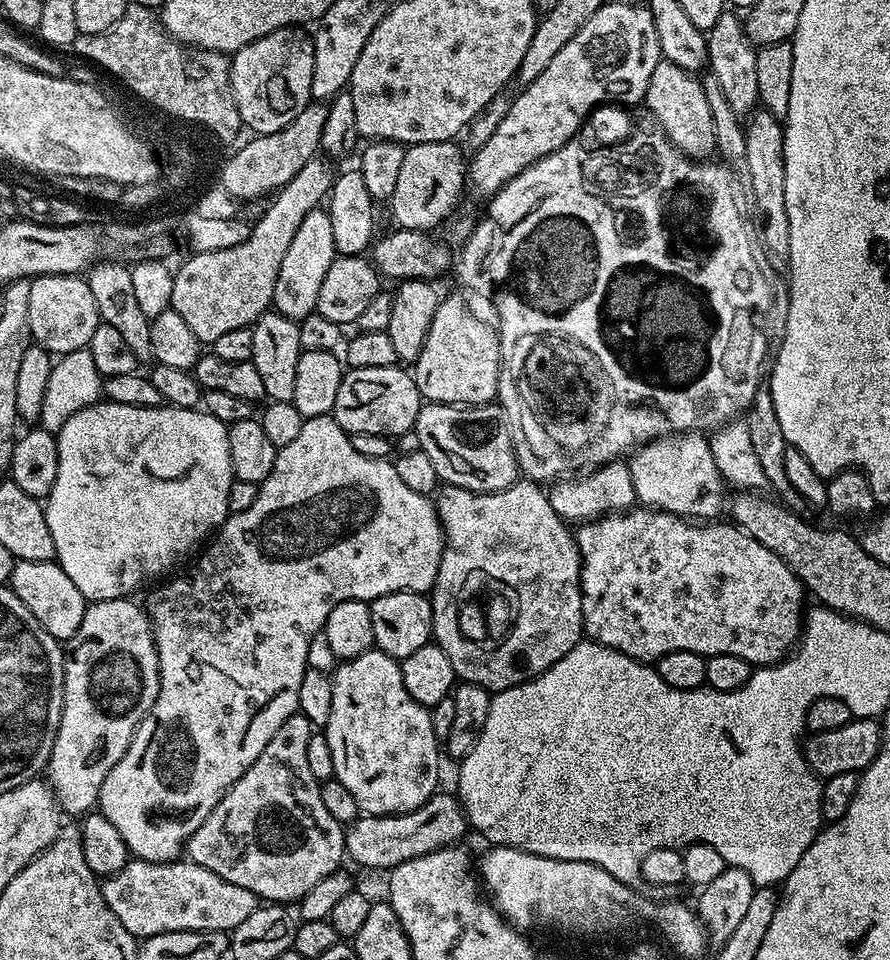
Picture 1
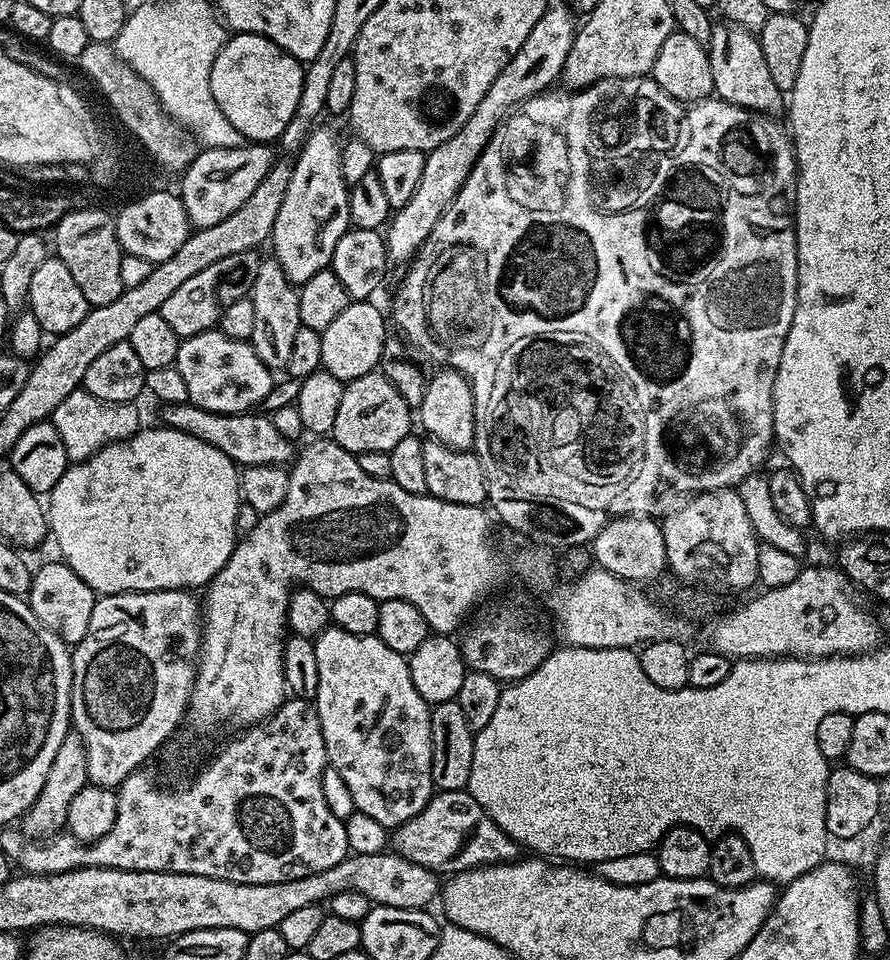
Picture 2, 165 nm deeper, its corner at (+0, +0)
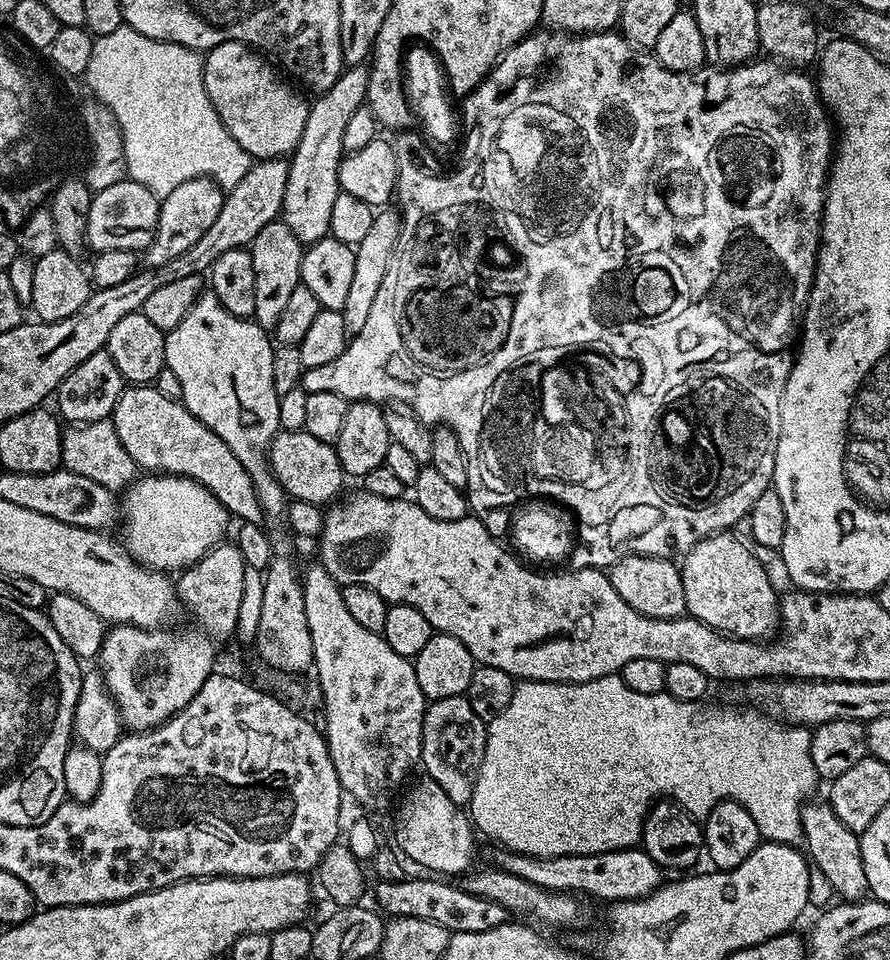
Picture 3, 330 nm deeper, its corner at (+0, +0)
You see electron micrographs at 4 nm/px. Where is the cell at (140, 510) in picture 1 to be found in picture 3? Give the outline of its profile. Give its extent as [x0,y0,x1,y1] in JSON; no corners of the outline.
[122,474,230,574]

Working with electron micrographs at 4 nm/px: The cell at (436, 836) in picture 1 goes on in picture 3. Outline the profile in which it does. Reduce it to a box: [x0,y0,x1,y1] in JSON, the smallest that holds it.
[491,847,662,902]

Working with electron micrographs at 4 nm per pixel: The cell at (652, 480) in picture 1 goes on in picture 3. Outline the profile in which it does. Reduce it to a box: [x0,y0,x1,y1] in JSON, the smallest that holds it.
[679,531,781,642]

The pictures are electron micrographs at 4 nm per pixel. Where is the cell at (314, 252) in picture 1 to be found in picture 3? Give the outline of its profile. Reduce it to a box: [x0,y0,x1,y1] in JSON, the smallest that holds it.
[282,66,368,246]

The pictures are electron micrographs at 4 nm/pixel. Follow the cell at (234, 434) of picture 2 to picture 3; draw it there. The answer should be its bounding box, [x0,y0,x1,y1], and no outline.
[268,432,346,506]

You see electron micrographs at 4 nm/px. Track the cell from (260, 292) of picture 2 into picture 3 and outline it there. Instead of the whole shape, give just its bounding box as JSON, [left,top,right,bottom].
[250,218,305,330]

